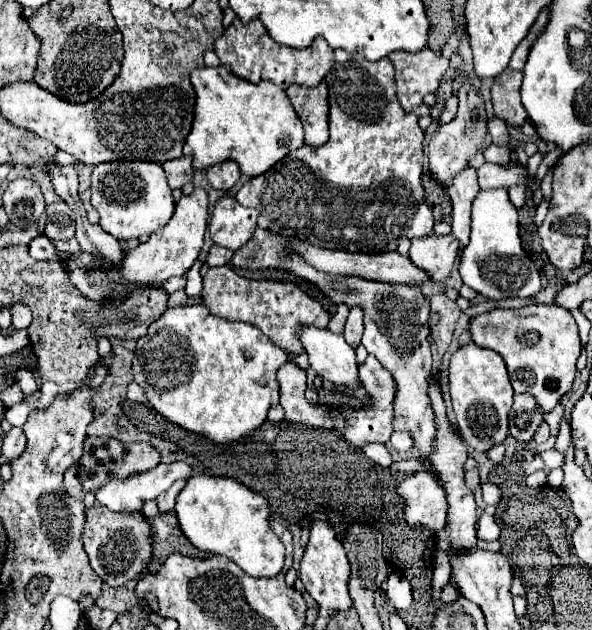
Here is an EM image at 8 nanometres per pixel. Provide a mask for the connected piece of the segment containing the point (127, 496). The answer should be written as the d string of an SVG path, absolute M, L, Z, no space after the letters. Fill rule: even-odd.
M185 462L159 464L151 472L141 476L129 476L127 480L113 480L99 488L97 502L107 506L111 512L141 512L147 500L155 500L165 492L175 480L187 480L191 476L191 466Z

